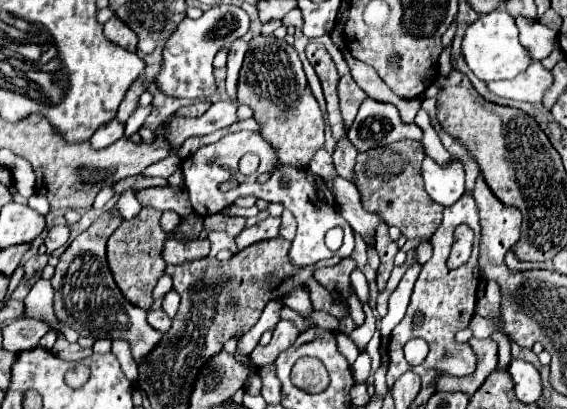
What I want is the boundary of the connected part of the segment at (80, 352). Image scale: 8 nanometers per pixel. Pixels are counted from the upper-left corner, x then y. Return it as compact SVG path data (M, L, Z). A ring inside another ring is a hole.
M58 333L58 337L54 347L52 348L52 353L64 361L80 361L88 355L92 355L92 348L82 348L78 343L68 343L64 339L62 333Z

